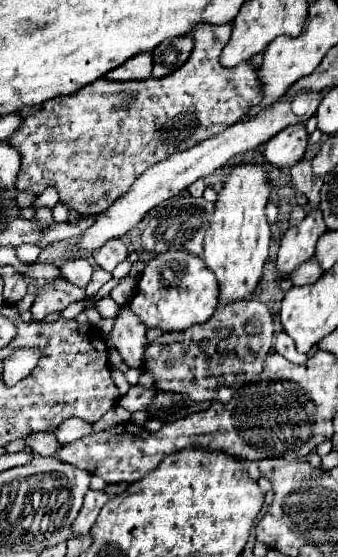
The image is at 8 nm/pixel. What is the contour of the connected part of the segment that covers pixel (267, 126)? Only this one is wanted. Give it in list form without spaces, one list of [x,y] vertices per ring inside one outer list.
[[[298,91],[293,99],[292,97],[290,99],[280,99],[274,105],[264,107],[262,111],[258,111],[254,117],[240,119],[230,129],[222,131],[220,135],[214,135],[214,137],[202,141],[202,143],[198,143],[196,147],[192,147],[188,151],[174,153],[168,159],[160,161],[158,165],[146,169],[126,193],[122,193],[106,211],[102,211],[100,215],[94,217],[94,225],[88,227],[82,233],[80,249],[84,253],[92,253],[98,247],[102,247],[106,241],[124,237],[126,233],[130,233],[130,229],[134,229],[144,219],[144,215],[150,209],[154,209],[156,205],[160,205],[162,201],[166,201],[170,197],[176,197],[178,193],[188,189],[196,179],[214,173],[216,169],[220,169],[232,157],[236,157],[240,153],[246,153],[250,149],[258,149],[262,143],[266,143],[268,139],[278,135],[282,129],[286,129],[290,125],[296,125],[296,123],[306,123],[312,115],[316,115],[316,109],[318,109],[320,101],[322,101],[322,95],[316,93],[316,91]]]

